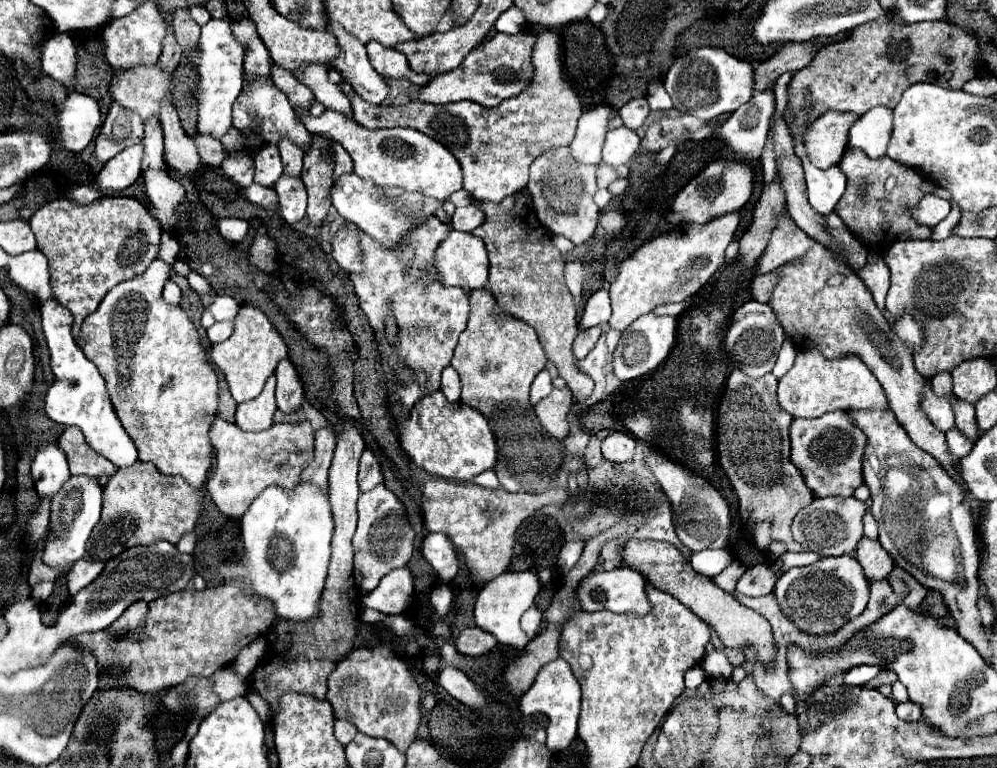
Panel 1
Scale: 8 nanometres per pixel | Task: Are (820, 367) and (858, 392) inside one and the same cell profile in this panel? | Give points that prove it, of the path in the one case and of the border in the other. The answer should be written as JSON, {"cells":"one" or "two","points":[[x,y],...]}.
{"cells":"one","points":[[847,399],[858,393]]}

